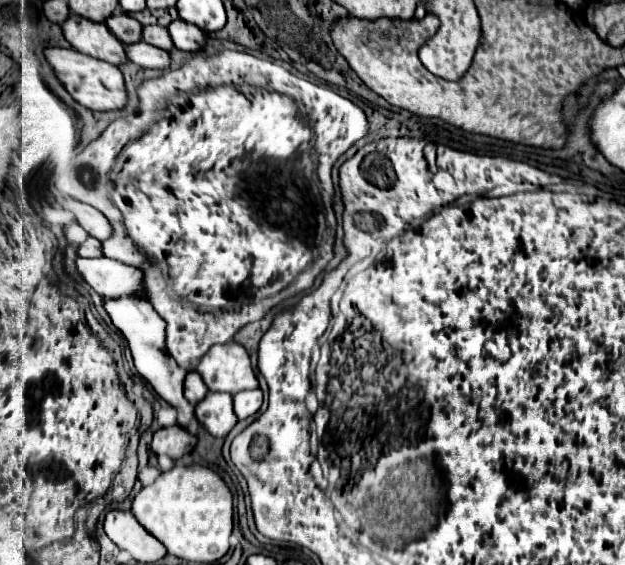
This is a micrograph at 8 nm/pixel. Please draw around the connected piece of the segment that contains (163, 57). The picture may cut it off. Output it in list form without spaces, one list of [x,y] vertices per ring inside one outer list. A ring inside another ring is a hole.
[[[145,41],[125,45],[125,53],[131,63],[147,69],[167,69],[171,65],[171,55],[169,51],[163,51],[159,47],[151,47]]]

